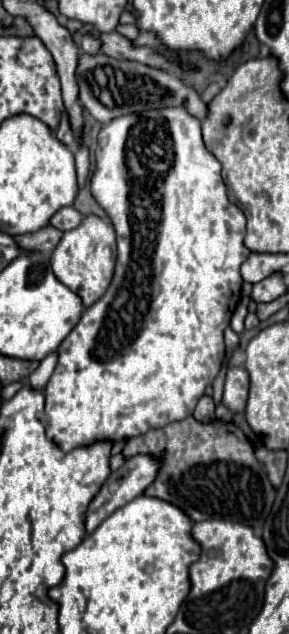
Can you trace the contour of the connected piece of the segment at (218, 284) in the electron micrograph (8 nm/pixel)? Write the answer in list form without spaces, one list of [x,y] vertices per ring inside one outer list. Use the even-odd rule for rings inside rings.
[[[185,105],[179,107],[163,107],[163,109],[151,109],[143,113],[131,113],[127,117],[117,117],[115,121],[109,121],[103,125],[103,129],[97,135],[97,151],[95,151],[95,173],[91,177],[91,193],[95,201],[107,211],[115,231],[117,231],[117,267],[113,281],[107,289],[107,293],[95,301],[91,307],[83,311],[81,321],[75,325],[75,329],[63,339],[59,345],[59,361],[57,367],[45,387],[45,413],[43,423],[47,425],[47,437],[53,439],[65,453],[81,447],[91,445],[101,439],[119,441],[119,439],[131,439],[135,435],[147,433],[149,429],[165,427],[171,421],[181,421],[189,415],[193,415],[193,409],[199,401],[199,397],[205,393],[205,387],[213,383],[215,375],[219,373],[223,361],[225,361],[225,343],[223,343],[223,331],[231,321],[231,315],[235,311],[235,303],[241,299],[241,285],[243,277],[239,273],[241,263],[251,255],[251,251],[245,247],[245,213],[233,205],[227,197],[227,187],[221,179],[221,163],[215,159],[213,153],[207,151],[201,135],[201,121],[193,117]]]

